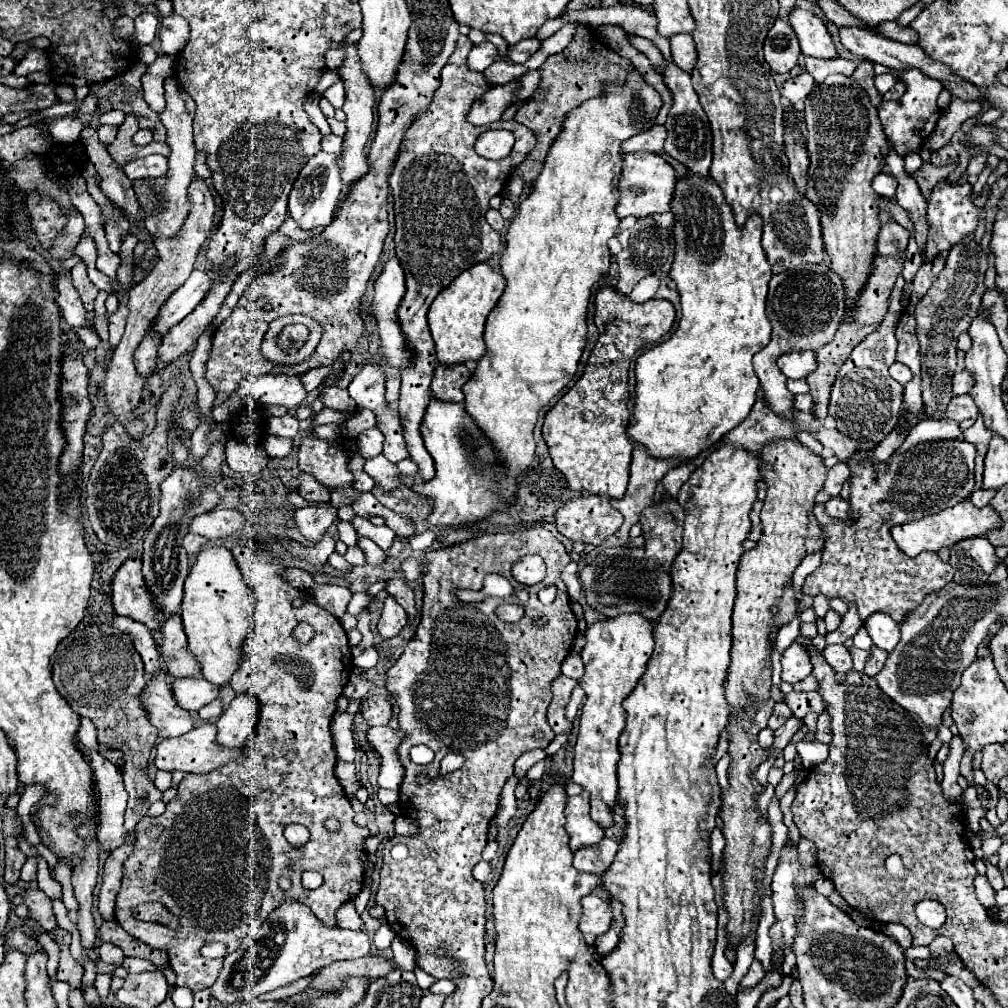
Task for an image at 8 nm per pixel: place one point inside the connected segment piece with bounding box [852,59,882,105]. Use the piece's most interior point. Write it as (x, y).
(864, 74)

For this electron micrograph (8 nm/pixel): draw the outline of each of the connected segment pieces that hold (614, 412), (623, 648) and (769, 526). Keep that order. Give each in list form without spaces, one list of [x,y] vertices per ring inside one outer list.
[[[602,287],[596,293],[596,327],[598,327],[598,343],[592,349],[592,355],[584,367],[582,377],[574,383],[574,387],[546,413],[542,435],[546,439],[546,445],[550,449],[550,457],[568,479],[568,487],[578,493],[592,493],[592,495],[604,495],[612,499],[624,497],[626,485],[628,485],[628,467],[630,467],[630,455],[632,455],[632,443],[626,437],[626,423],[630,419],[630,407],[628,407],[628,367],[634,357],[634,353],[644,345],[658,341],[662,335],[666,335],[674,325],[674,305],[670,301],[662,299],[650,299],[646,303],[634,303],[614,291],[612,287]]]
[[[618,615],[616,619],[604,619],[594,623],[584,631],[586,647],[582,651],[582,661],[586,673],[582,677],[582,687],[586,691],[586,701],[580,717],[580,733],[576,741],[576,757],[572,781],[582,785],[590,793],[590,815],[600,827],[612,827],[612,807],[616,805],[618,777],[616,763],[620,759],[618,737],[626,723],[626,711],[622,701],[632,693],[638,679],[646,671],[646,663],[654,649],[652,639],[654,625],[642,615]]]
[[[798,439],[780,441],[764,447],[760,451],[760,471],[764,473],[764,481],[768,485],[768,495],[764,509],[760,513],[762,519],[762,537],[758,545],[752,551],[746,551],[740,567],[738,567],[738,595],[734,603],[732,613],[732,661],[728,667],[728,679],[724,679],[724,691],[730,705],[730,721],[726,725],[728,731],[728,755],[730,755],[730,767],[728,767],[728,791],[722,795],[722,807],[720,807],[720,819],[722,819],[722,835],[726,839],[724,847],[724,871],[722,871],[722,887],[724,887],[724,909],[728,911],[728,923],[726,923],[726,935],[728,935],[728,947],[736,949],[740,943],[744,943],[748,937],[756,937],[752,931],[752,923],[760,917],[760,901],[766,895],[764,887],[764,863],[770,855],[772,845],[772,829],[768,821],[764,819],[760,807],[758,807],[758,795],[764,791],[764,785],[760,785],[754,777],[760,763],[768,759],[766,749],[758,743],[758,733],[768,725],[768,719],[772,715],[772,709],[776,701],[770,697],[770,677],[772,677],[772,663],[770,663],[770,649],[768,649],[768,623],[772,623],[772,603],[780,603],[780,627],[788,625],[792,617],[796,615],[796,597],[792,591],[792,573],[802,563],[806,555],[818,553],[824,549],[824,537],[820,531],[818,521],[812,515],[814,497],[818,489],[824,485],[826,479],[826,465],[824,461],[814,455],[808,447],[804,447]]]

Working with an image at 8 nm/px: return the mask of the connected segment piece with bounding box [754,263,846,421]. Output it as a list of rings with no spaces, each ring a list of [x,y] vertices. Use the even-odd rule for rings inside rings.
[[[826,263],[772,275],[766,299],[766,315],[772,323],[772,341],[760,353],[754,355],[754,371],[760,379],[760,387],[764,389],[768,409],[774,411],[778,417],[788,421],[794,419],[794,393],[788,391],[786,375],[778,369],[776,359],[784,353],[802,349],[816,351],[822,345],[830,343],[844,313],[846,305],[842,281],[826,267]]]

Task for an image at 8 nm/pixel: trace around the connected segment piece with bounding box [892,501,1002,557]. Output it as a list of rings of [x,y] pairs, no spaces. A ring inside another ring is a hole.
[[[962,501],[952,509],[944,509],[936,515],[928,515],[920,521],[912,521],[906,525],[896,525],[892,527],[892,537],[896,541],[896,545],[900,547],[900,551],[904,551],[908,557],[916,557],[922,551],[932,551],[938,553],[940,549],[950,549],[954,543],[968,539],[968,537],[982,537],[992,529],[1000,529],[1002,527],[1002,519],[1000,513],[994,511],[990,505],[978,509],[974,507],[970,501]]]

